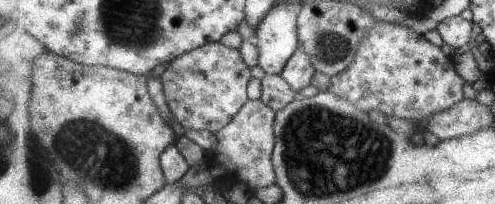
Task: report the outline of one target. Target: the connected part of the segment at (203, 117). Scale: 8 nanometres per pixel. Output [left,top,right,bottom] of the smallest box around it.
[161,42,252,134]

